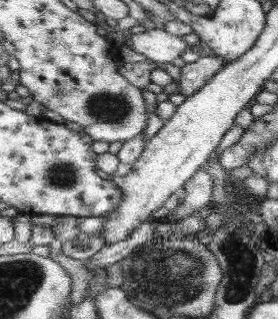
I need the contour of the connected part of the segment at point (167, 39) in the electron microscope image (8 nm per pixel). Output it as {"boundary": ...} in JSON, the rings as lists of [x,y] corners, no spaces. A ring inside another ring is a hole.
{"boundary":[[[156,28],[131,35],[129,46],[151,61],[165,62],[165,64],[182,58],[183,53],[188,49],[187,42],[181,36]]]}

